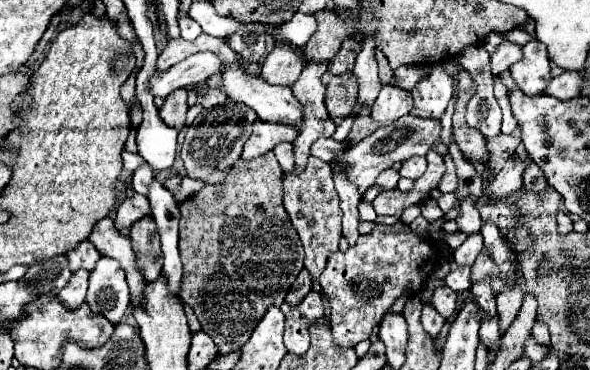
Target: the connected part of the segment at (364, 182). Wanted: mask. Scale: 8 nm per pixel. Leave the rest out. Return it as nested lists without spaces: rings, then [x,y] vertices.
[[[405,115],[389,125],[383,125],[375,129],[369,137],[355,143],[349,153],[341,157],[341,165],[347,169],[349,179],[361,189],[361,195],[375,183],[377,175],[385,169],[389,169],[397,161],[405,161],[413,155],[427,155],[427,151],[433,147],[435,141],[441,139],[441,121],[437,119],[423,119],[415,115]]]

